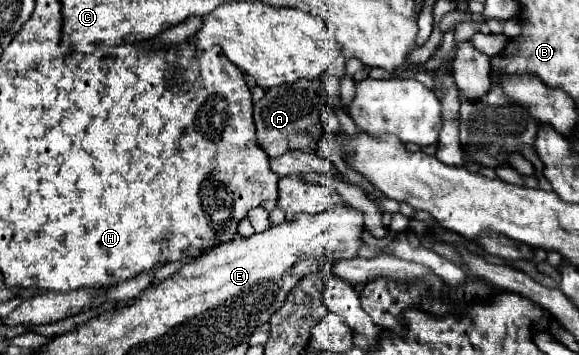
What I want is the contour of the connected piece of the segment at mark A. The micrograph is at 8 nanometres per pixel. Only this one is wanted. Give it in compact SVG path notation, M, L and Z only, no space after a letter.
M297 80L293 84L269 88L265 96L253 106L257 138L265 148L267 156L281 156L289 150L313 152L321 138L321 110L327 104L327 92L323 82L317 80Z

